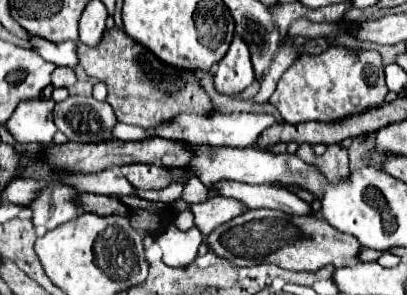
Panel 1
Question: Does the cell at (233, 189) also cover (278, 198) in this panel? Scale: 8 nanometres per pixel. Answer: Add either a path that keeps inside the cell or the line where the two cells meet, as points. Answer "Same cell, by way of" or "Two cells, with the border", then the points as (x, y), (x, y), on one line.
Same cell, by way of (256, 194)

